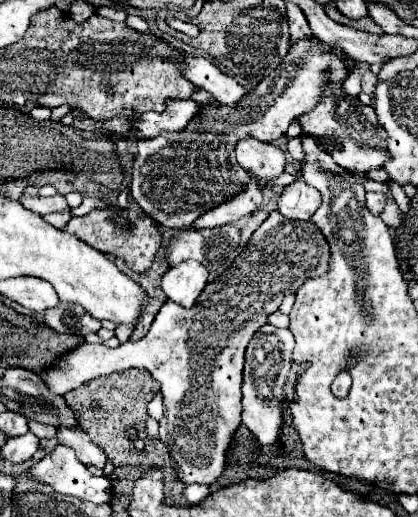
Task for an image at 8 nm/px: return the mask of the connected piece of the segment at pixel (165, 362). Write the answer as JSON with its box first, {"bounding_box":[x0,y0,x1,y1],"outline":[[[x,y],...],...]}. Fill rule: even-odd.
{"bounding_box":[43,212,331,484],"outline":[[[271,212],[269,218],[255,230],[245,250],[235,258],[231,268],[227,268],[219,280],[205,288],[195,308],[185,310],[175,302],[167,300],[159,314],[155,316],[149,332],[135,340],[127,340],[117,348],[107,348],[105,344],[81,344],[71,352],[71,356],[63,356],[59,360],[59,368],[51,368],[51,372],[43,372],[43,380],[47,380],[49,390],[54,394],[65,395],[81,386],[87,380],[93,380],[103,374],[111,374],[115,370],[145,370],[149,372],[163,390],[163,408],[165,414],[159,420],[161,442],[167,446],[171,454],[171,462],[175,472],[183,484],[199,482],[213,484],[225,466],[225,450],[231,442],[233,430],[241,424],[241,372],[243,372],[243,354],[249,340],[261,326],[267,324],[271,312],[275,312],[283,302],[283,296],[297,286],[303,286],[309,278],[323,276],[329,268],[331,250],[323,232],[313,222],[297,222],[281,216],[279,212]],[[237,296],[245,296],[245,312],[237,312]]]}

